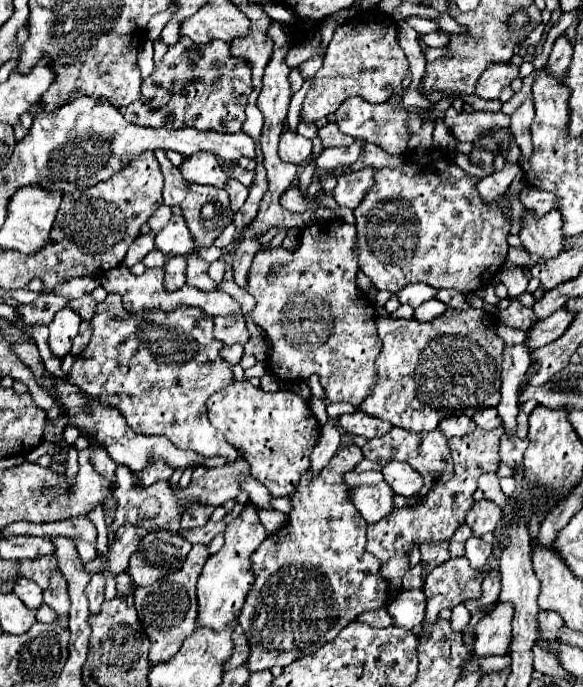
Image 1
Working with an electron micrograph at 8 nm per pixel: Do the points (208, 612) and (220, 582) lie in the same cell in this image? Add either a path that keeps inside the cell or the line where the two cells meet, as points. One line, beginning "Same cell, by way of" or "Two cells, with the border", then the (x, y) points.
Same cell, by way of (216, 597)

